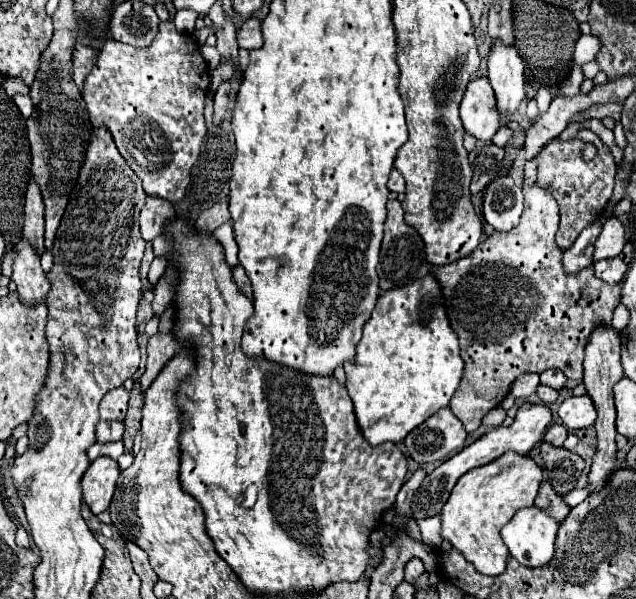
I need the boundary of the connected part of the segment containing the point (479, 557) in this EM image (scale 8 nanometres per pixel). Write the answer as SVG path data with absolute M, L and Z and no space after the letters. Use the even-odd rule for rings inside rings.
M506 452L496 462L478 466L466 472L454 486L448 502L442 510L442 538L448 538L452 546L476 566L478 572L498 576L506 568L508 550L500 538L500 528L512 520L520 508L534 504L542 482L542 468L530 454Z

